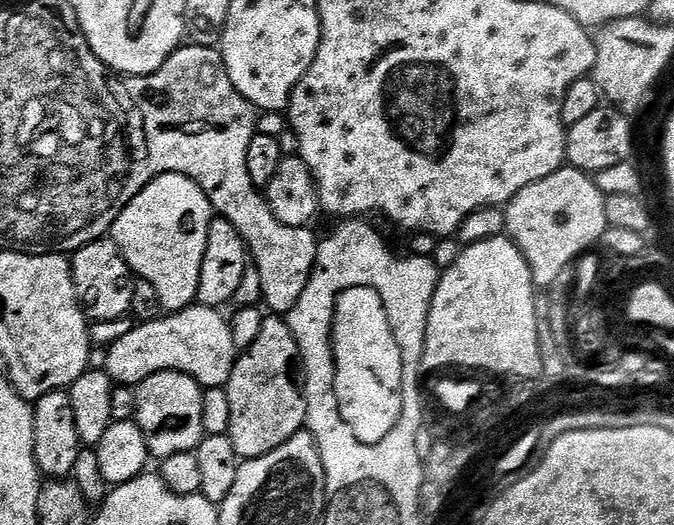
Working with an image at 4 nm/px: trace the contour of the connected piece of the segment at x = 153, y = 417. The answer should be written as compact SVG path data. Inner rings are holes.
M159 372L148 376L136 388L137 424L144 431L146 446L157 461L174 454L195 452L206 433L202 422L202 391L196 379L184 372Z

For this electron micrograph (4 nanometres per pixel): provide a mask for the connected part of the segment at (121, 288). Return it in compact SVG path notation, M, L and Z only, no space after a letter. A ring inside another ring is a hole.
M105 238L82 246L71 257L70 263L80 306L89 321L116 320L131 310L132 299L136 296L136 288L132 285L134 273L115 240Z

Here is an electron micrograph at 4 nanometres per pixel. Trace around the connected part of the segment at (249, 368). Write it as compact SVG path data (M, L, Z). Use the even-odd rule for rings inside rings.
M276 314L265 315L258 338L254 338L250 347L237 355L226 391L230 398L230 426L226 434L232 439L237 456L244 460L253 460L270 454L270 450L278 450L278 446L294 438L294 434L298 434L305 427L308 419L306 373L296 335L290 330L287 319Z

